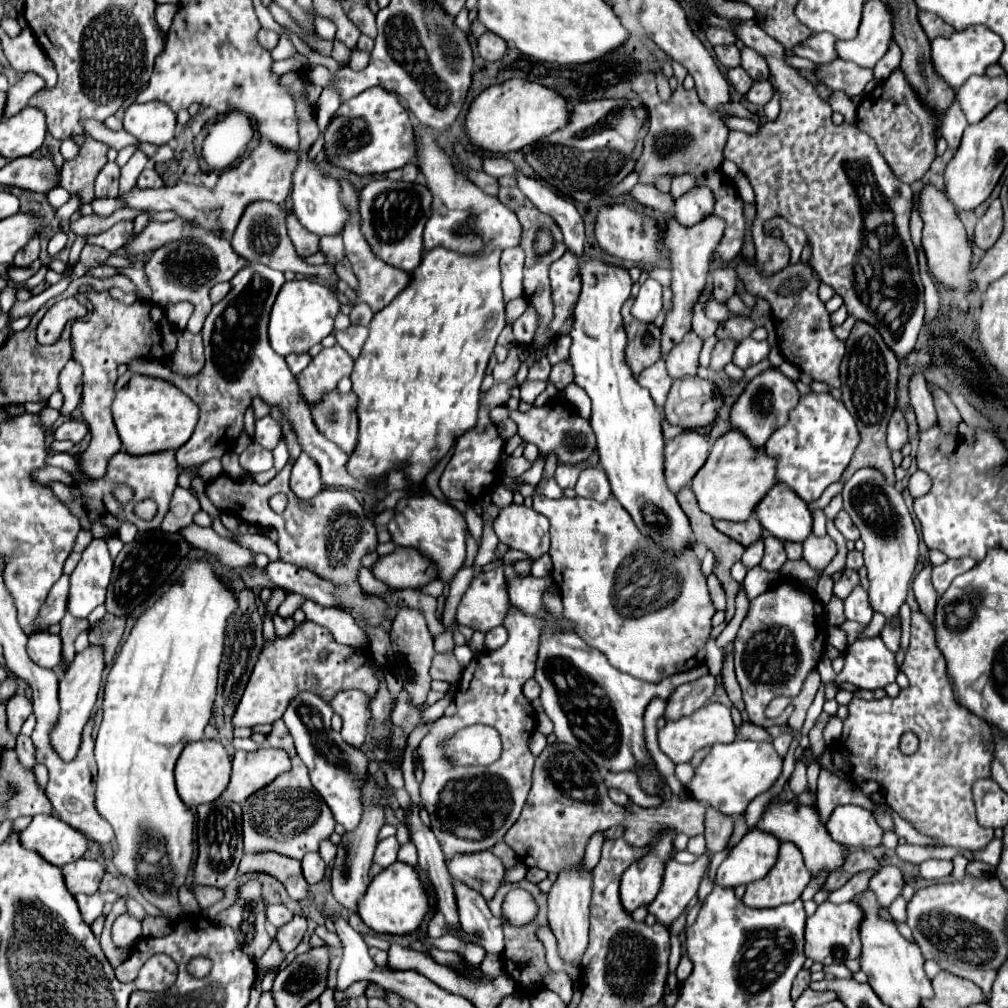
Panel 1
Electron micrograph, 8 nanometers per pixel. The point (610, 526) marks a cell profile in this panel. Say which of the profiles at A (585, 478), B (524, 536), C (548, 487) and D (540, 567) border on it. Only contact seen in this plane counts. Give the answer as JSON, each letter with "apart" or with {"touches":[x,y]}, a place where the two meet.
{"A":{"touches":[594,499]},"B":{"touches":[549,526]},"C":{"touches":[547,496]},"D":{"touches":[552,563]}}

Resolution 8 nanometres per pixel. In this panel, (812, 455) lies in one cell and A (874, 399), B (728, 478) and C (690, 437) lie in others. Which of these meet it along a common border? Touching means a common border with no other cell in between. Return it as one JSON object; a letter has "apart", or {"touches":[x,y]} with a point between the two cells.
{"A":{"touches":[857,431]},"B":{"touches":[774,464]},"C":"apart"}

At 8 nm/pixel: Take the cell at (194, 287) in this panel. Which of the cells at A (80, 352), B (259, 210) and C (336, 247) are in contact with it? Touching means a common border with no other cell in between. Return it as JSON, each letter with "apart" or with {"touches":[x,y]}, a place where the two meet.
{"A":{"touches":[156,304]},"B":{"touches":[236,252]},"C":"apart"}

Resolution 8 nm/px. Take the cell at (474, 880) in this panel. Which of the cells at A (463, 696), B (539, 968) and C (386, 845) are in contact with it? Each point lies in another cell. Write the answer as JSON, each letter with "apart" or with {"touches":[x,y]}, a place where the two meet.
{"A":{"touches":[467,853]},"B":{"touches":[494,892]},"C":"apart"}

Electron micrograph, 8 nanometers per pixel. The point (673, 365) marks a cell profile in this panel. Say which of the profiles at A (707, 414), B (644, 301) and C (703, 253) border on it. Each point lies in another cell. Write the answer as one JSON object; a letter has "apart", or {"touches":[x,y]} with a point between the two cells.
{"A":{"touches":[685,376]},"B":"apart","C":{"touches":[678,343]}}

